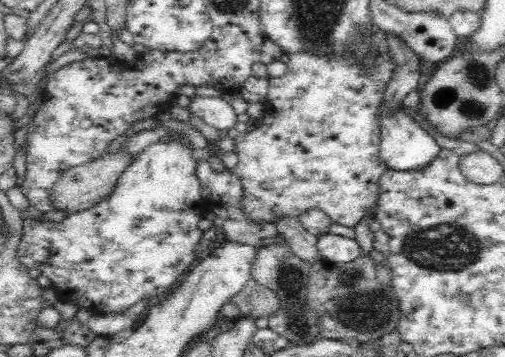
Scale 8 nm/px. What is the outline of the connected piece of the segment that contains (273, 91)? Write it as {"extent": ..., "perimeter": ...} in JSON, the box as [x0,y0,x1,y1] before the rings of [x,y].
{"extent":[233,25,393,228],"perimeter":[[[377,25],[372,28],[370,42],[378,57],[368,69],[357,67],[355,59],[345,53],[342,57],[311,53],[283,53],[280,56],[287,70],[282,76],[269,78],[263,118],[234,138],[239,162],[233,171],[242,180],[244,211],[250,220],[274,222],[279,216],[298,217],[309,208],[320,208],[333,223],[354,228],[365,213],[375,210],[380,178],[390,169],[380,157],[377,115],[393,65],[387,55],[385,33]]]}

